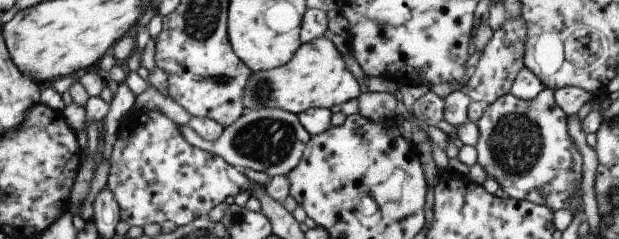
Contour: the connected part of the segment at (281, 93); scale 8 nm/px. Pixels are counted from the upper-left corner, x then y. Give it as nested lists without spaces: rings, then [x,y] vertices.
[[[324,36],[301,43],[292,57],[277,68],[251,72],[241,102],[245,111],[260,108],[276,108],[298,115],[310,108],[326,108],[340,105],[361,92],[354,77],[346,70],[342,55]]]

